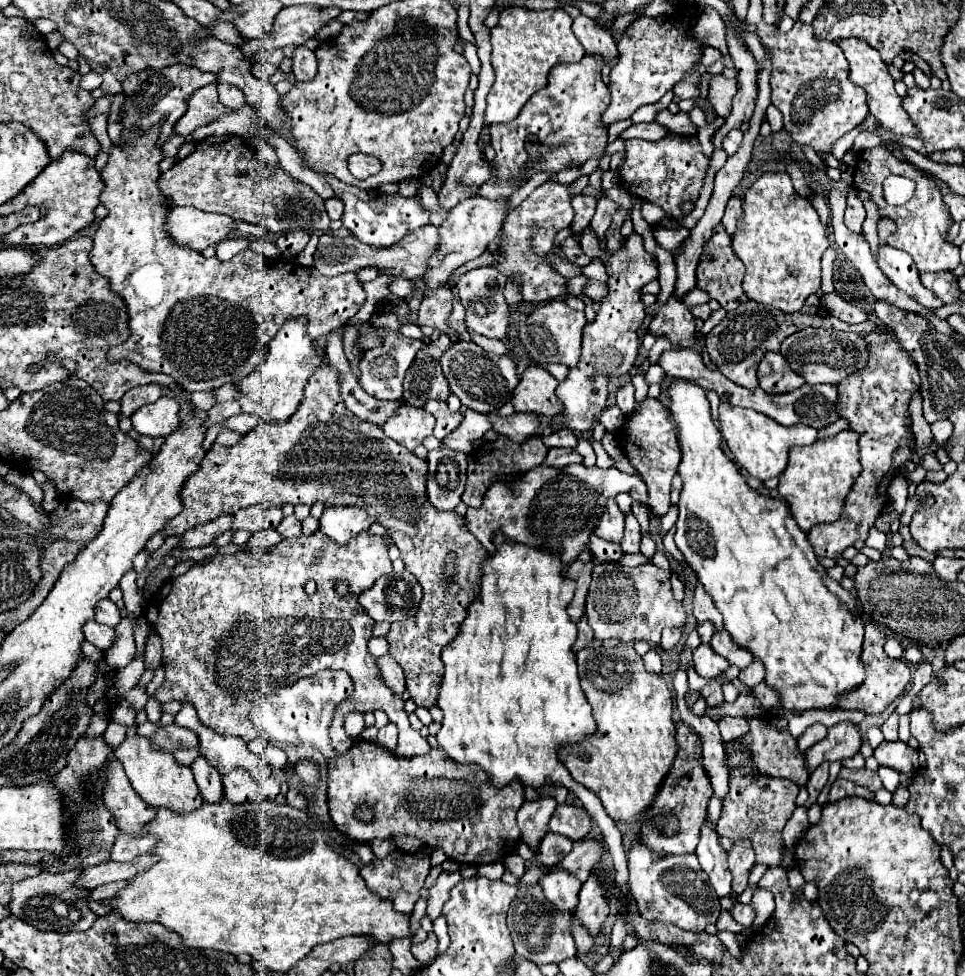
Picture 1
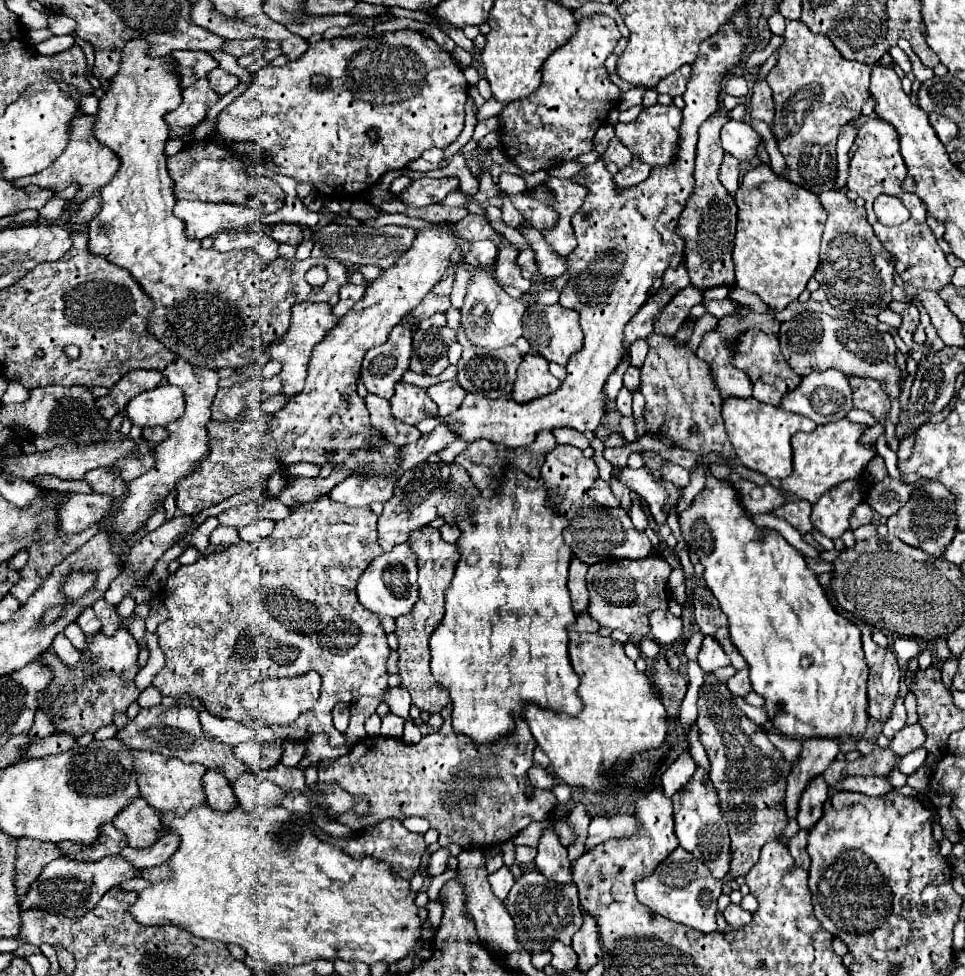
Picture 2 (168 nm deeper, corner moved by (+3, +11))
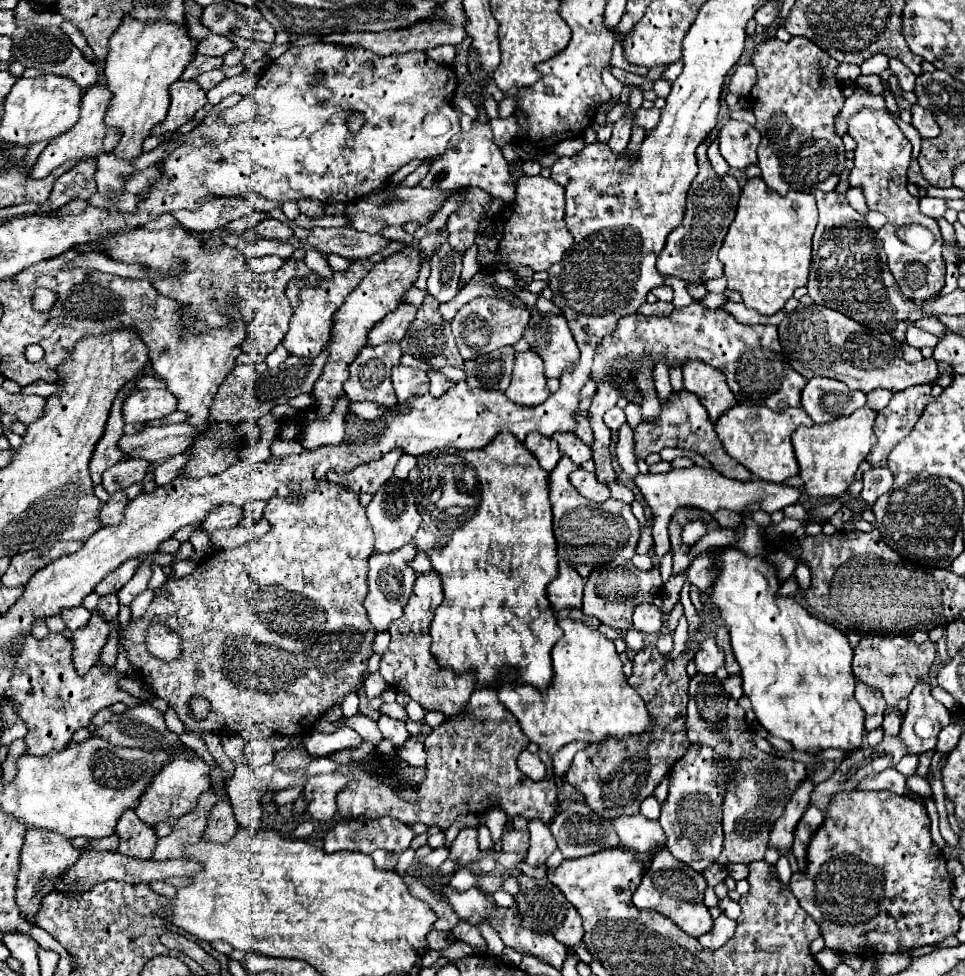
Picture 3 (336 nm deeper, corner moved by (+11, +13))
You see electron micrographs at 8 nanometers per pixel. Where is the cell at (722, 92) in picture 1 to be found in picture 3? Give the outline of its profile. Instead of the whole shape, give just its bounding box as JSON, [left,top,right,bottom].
[728,64,756,94]

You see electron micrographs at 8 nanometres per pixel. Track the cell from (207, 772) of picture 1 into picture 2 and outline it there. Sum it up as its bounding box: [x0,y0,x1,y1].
[204,770,236,812]

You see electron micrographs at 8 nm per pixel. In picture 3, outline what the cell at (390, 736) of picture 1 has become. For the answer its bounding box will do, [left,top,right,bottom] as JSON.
[378,714,408,746]

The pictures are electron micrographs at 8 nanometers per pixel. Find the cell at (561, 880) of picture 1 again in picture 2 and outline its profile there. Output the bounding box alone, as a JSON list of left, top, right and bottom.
[534,828,572,884]

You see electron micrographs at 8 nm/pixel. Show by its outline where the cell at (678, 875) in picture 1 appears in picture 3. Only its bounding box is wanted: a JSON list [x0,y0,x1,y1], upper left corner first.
[632,848,712,938]

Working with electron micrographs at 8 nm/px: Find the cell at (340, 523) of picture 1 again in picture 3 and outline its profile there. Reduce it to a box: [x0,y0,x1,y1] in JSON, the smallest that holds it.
[326,450,404,494]

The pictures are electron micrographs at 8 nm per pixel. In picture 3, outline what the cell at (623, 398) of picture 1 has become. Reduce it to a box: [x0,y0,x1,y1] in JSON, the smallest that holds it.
[604,406,626,430]

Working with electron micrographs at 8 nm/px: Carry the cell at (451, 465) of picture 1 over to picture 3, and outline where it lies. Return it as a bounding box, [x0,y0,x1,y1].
[366,478,422,552]

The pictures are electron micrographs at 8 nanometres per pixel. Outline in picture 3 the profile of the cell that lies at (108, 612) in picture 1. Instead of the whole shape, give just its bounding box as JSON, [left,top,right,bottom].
[72,610,110,672]

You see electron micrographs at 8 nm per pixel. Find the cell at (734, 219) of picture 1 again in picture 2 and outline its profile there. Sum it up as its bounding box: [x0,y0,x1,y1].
[720,154,740,194]

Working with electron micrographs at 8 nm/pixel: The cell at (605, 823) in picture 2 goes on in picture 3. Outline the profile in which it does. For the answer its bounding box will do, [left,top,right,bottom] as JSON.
[610,814,666,852]

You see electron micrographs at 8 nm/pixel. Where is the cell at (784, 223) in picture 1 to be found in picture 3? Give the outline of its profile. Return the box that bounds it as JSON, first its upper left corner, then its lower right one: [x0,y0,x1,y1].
[718,178,818,316]

